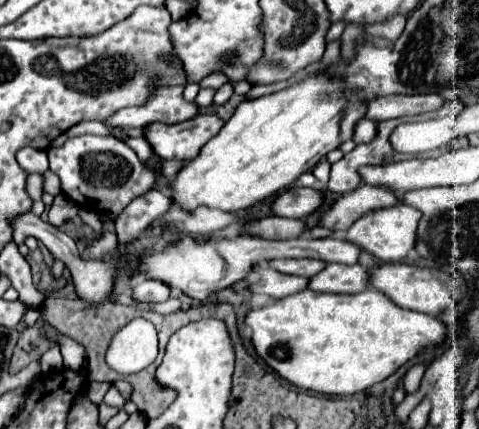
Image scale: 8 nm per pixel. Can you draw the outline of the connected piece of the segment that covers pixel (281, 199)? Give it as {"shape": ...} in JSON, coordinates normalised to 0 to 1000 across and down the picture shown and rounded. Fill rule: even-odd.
{"shape":[[[608,436],[582,450],[566,473],[566,497],[578,506],[637,510],[649,501],[674,469],[674,450],[645,436]]]}

